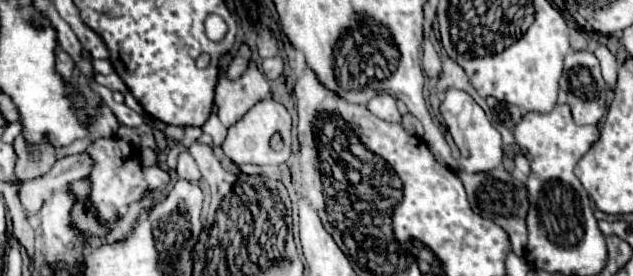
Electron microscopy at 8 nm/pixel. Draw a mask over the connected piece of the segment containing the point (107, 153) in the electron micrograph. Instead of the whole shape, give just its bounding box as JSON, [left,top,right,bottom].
[84,137,170,223]

